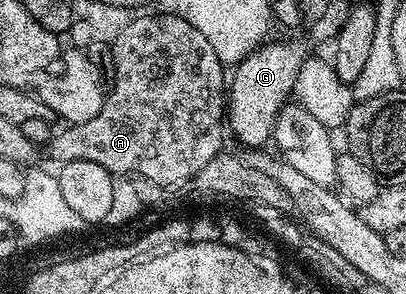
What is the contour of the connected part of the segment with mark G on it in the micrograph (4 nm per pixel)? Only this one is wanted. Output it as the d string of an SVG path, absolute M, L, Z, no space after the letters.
M273 41L258 46L256 50L249 54L243 61L234 68L233 81L229 83L227 91L227 123L231 132L245 145L249 147L257 147L265 141L272 138L273 128L277 116L288 102L295 90L297 75L304 62L308 60L306 45L301 41Z

